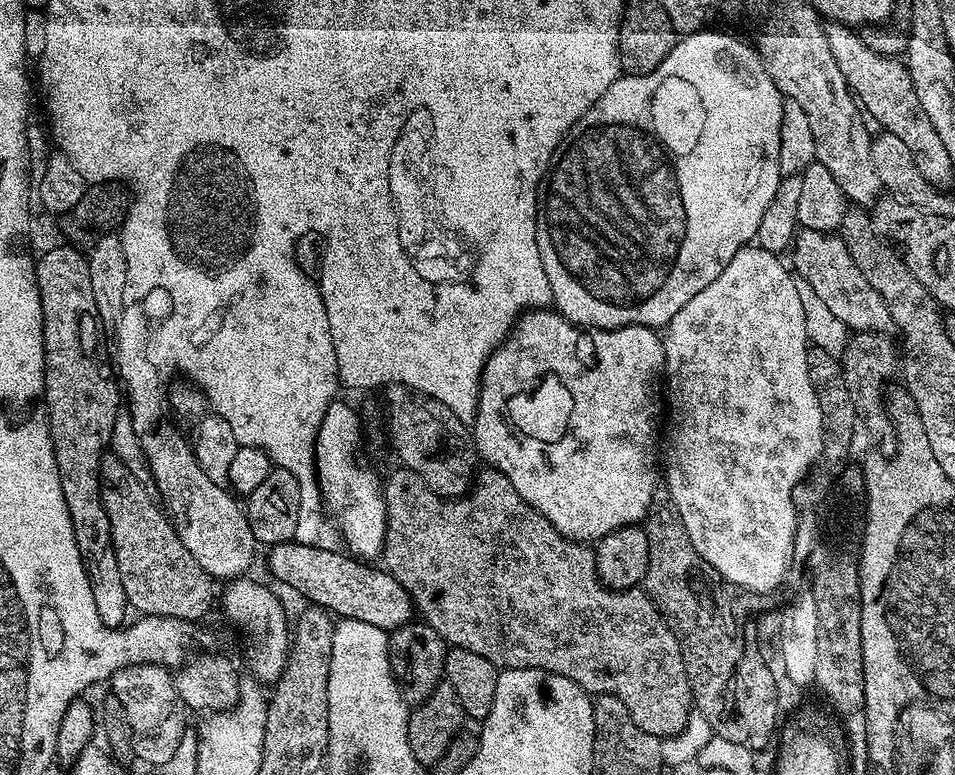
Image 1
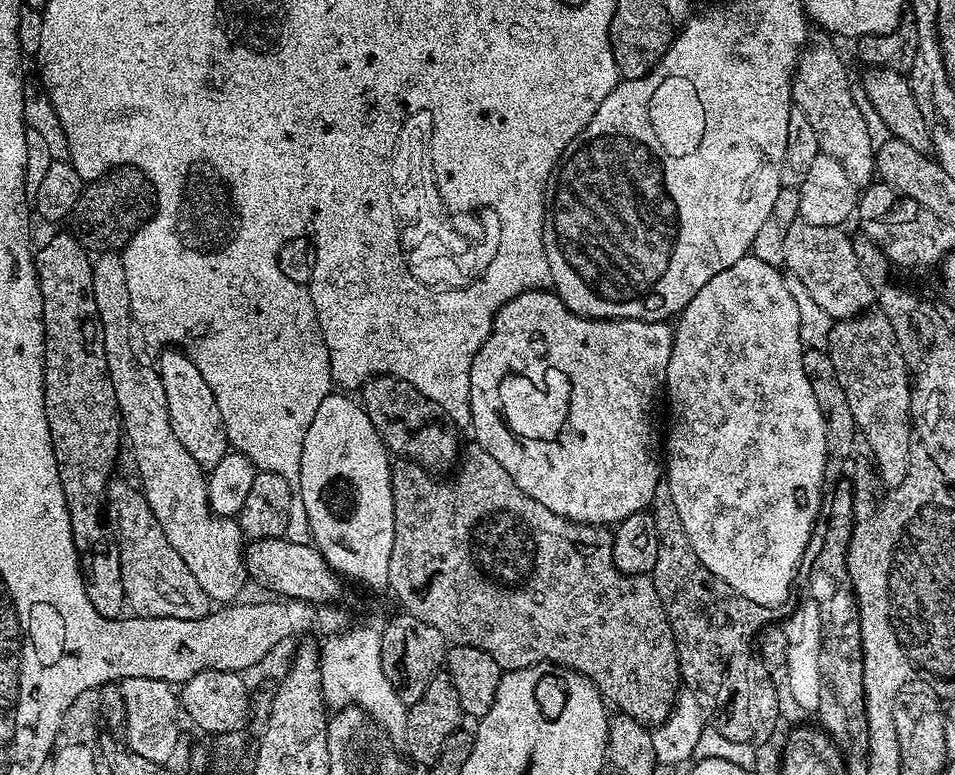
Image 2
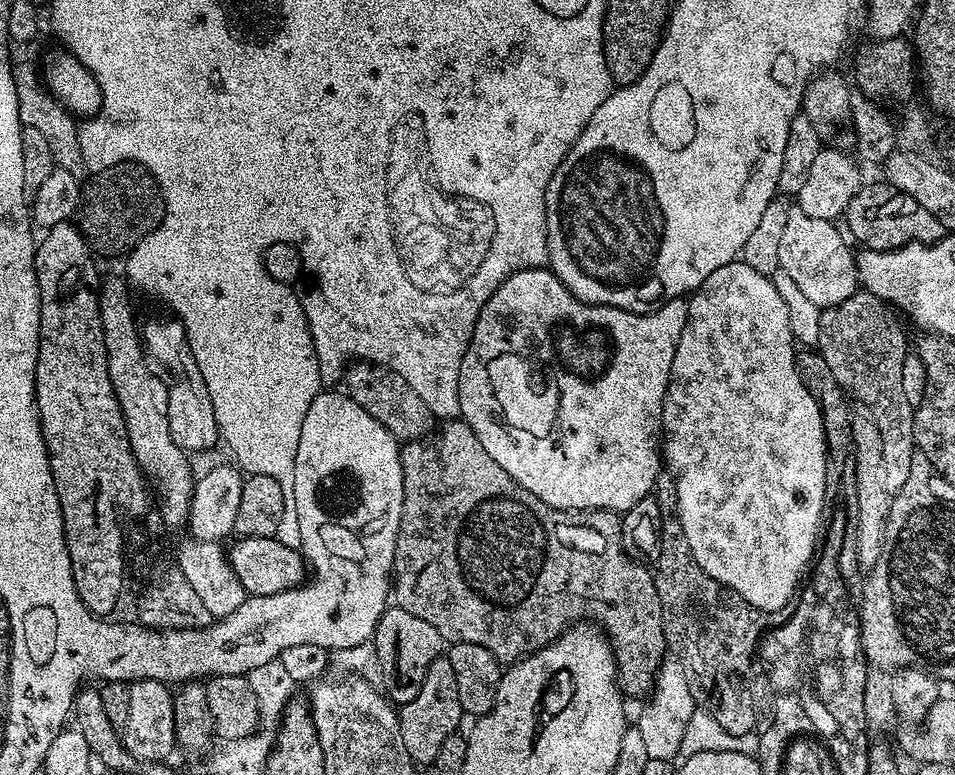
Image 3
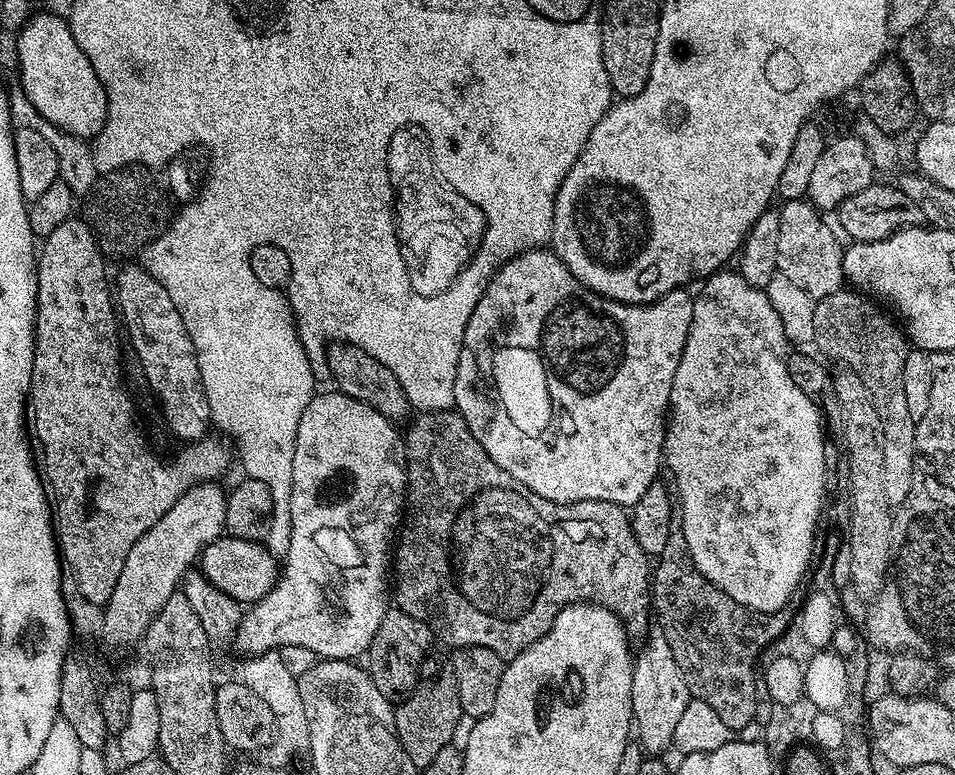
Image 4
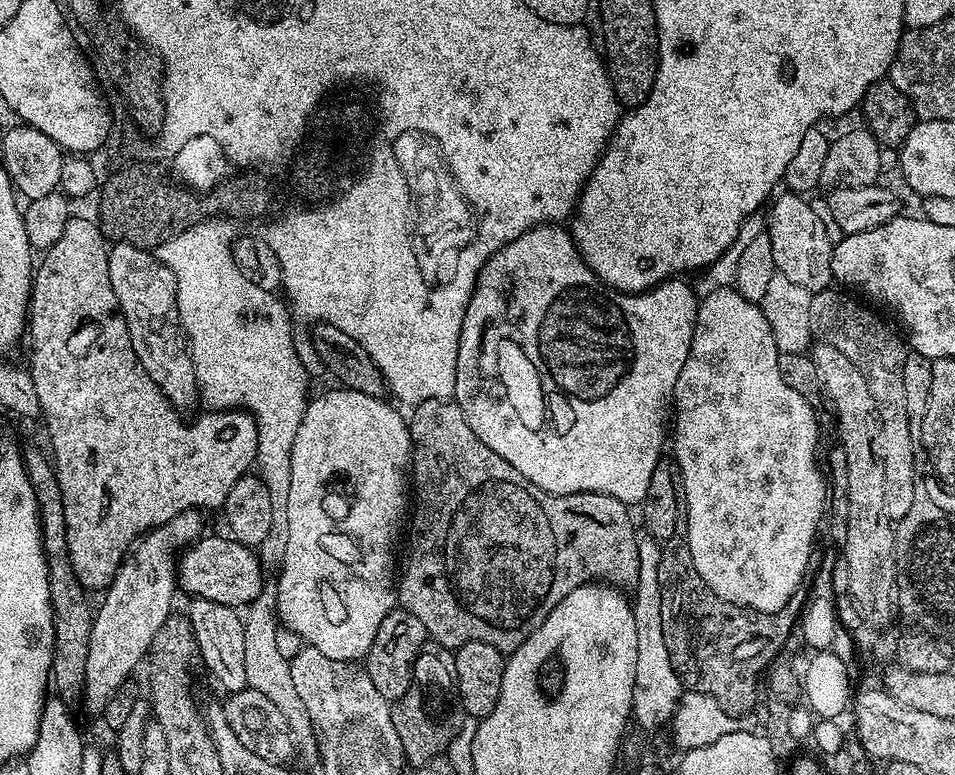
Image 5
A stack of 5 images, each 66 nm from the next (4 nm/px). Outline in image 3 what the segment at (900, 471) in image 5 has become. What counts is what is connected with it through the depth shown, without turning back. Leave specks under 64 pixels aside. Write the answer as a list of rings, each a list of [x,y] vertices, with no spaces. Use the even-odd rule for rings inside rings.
[[[858,290],[838,306],[823,309],[818,326],[818,342],[815,347],[822,358],[826,358],[826,366],[834,373],[840,387],[853,401],[861,400],[868,409],[867,415],[877,424],[878,434],[882,440],[882,466],[884,467],[886,490],[897,493],[906,486],[906,478],[910,475],[912,453],[917,451],[914,434],[913,401],[908,401],[908,392],[904,389],[904,363],[910,356],[910,340],[904,337],[904,328],[900,325],[901,317],[877,296]]]

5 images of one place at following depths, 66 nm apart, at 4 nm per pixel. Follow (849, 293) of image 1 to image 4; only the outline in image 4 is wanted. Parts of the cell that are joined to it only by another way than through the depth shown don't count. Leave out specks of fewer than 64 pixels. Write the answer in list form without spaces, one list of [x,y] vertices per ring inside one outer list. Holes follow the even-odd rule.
[[[807,199],[786,200],[779,205],[778,226],[778,272],[790,278],[794,286],[806,290],[813,298],[829,296],[841,291],[845,283],[842,258],[844,248],[841,237],[832,233],[826,221],[820,220],[821,213]],[[820,215],[820,216],[819,216]],[[840,239],[840,240],[839,240]]]

